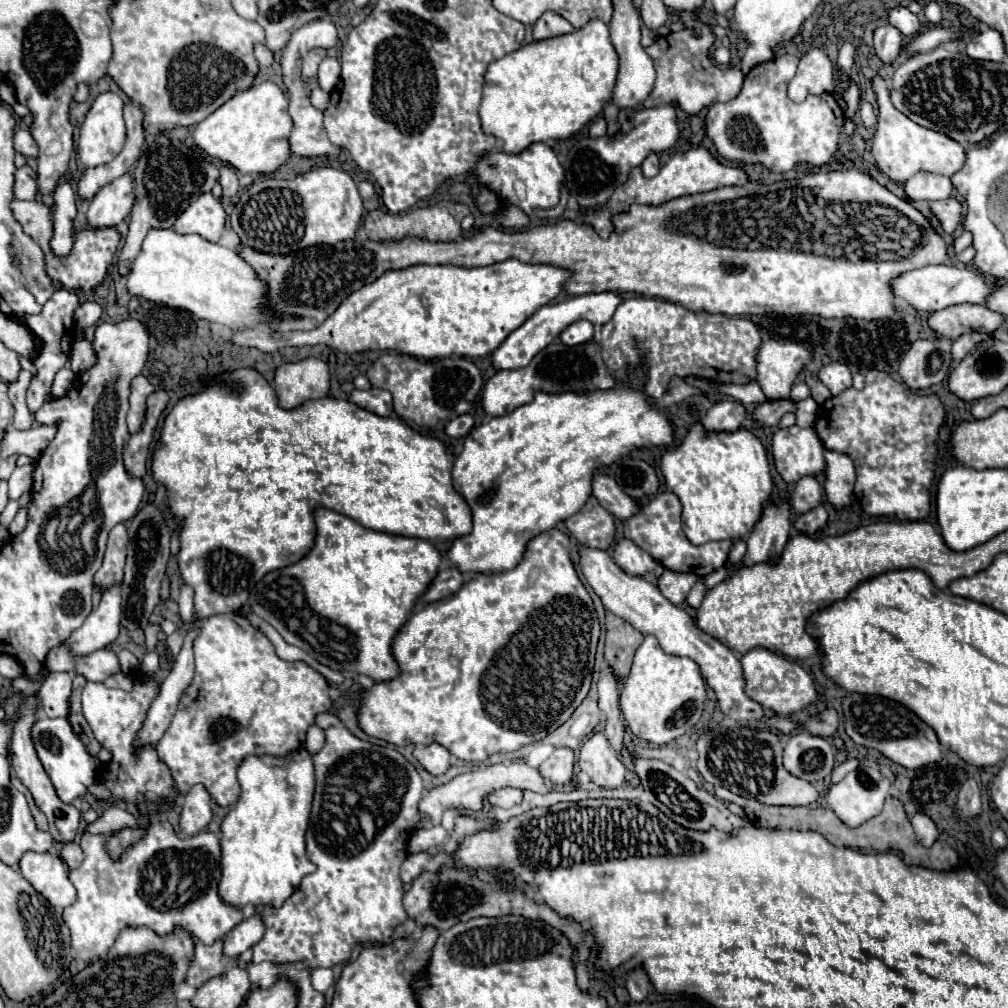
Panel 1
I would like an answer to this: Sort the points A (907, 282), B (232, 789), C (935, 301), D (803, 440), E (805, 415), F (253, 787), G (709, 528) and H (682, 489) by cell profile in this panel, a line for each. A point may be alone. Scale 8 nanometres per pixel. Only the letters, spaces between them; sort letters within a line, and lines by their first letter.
A C
B
D
E
F
G H

